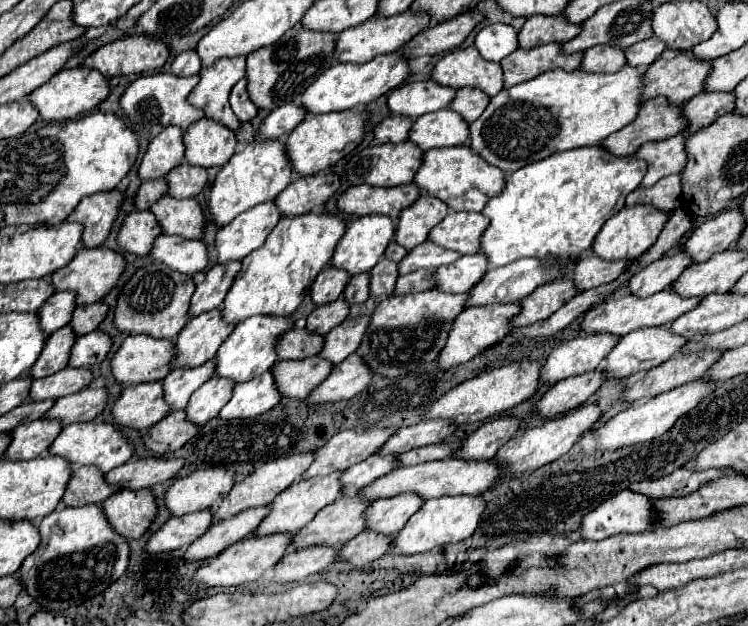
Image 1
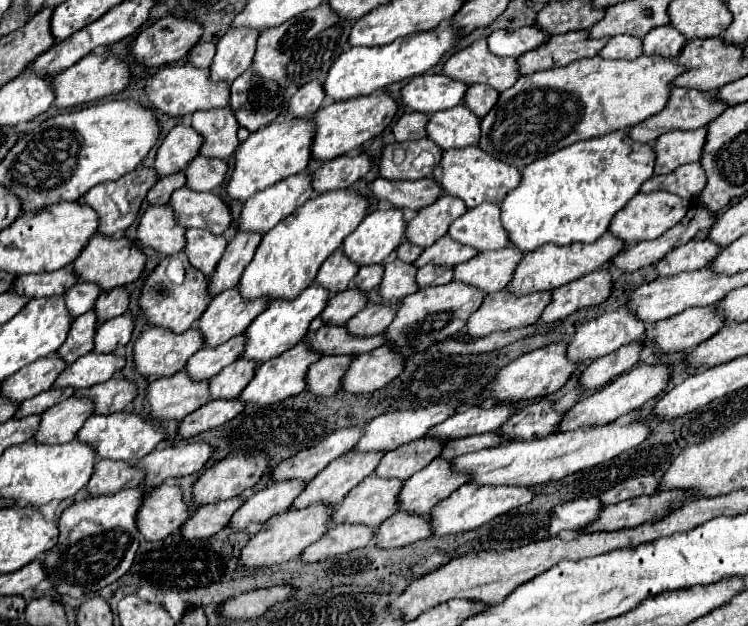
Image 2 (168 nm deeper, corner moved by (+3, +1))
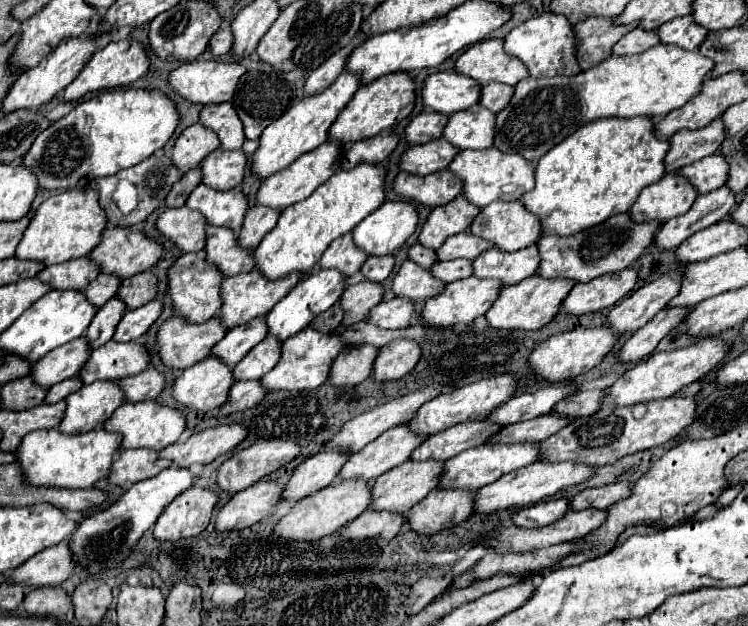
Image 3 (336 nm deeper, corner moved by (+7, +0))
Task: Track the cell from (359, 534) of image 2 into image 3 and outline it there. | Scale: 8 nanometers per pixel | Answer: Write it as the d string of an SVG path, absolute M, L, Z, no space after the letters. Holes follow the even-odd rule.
M368 509L364 515L346 525L344 537L350 539L394 539L402 525L406 525L406 513Z

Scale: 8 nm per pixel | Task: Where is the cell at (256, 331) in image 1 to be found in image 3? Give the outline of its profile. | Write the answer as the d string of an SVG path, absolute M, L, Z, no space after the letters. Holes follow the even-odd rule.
M318 269L310 275L306 275L278 305L274 305L274 309L268 313L266 321L268 321L268 333L276 335L278 339L288 339L290 335L296 335L298 331L302 331L304 327L310 325L310 321L324 313L326 309L330 309L336 301L340 301L342 293L346 289L346 277L340 271L334 269Z

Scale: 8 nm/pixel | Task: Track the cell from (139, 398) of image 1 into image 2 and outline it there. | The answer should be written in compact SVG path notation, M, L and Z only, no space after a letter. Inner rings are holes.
M186 372L158 378L148 384L144 406L156 422L182 420L210 400L208 382L194 382Z

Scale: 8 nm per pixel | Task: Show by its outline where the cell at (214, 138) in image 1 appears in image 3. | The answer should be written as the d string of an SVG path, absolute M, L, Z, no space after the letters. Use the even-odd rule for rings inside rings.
M220 103L220 105L206 105L200 113L200 123L208 129L212 129L220 141L222 149L242 149L242 143L246 139L242 121L238 113L234 111L232 103Z

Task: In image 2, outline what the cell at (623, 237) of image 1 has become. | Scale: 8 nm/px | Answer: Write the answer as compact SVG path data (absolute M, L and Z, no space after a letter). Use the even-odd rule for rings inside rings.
M650 192L650 194L636 194L616 216L614 222L610 222L610 234L614 234L618 240L624 242L624 246L638 244L644 240L656 240L660 234L676 226L688 212L690 202L678 198L670 192Z

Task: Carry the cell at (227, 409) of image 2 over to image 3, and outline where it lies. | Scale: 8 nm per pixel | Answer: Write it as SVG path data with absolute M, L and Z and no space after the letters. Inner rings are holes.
M238 381L234 383L228 401L220 407L216 415L230 415L236 411L244 411L250 407L256 407L264 399L266 391L262 391L260 381Z

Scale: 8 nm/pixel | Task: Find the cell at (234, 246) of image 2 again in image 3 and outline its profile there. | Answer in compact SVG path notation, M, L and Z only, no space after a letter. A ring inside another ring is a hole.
M258 205L248 209L244 225L238 233L238 243L242 247L256 247L262 241L262 237L274 229L280 213L282 211L270 211L270 207L258 207Z

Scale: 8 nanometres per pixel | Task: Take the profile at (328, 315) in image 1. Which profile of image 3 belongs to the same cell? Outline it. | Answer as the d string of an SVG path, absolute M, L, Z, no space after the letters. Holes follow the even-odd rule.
M360 281L356 285L348 285L340 299L340 305L344 309L342 325L350 327L354 323L366 321L368 311L382 301L382 295L384 295L384 287L374 281Z

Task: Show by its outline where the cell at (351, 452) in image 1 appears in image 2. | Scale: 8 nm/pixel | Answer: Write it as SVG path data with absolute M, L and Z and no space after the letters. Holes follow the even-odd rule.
M450 402L450 404L436 404L436 406L428 406L428 408L412 408L412 410L396 410L396 412L388 412L382 414L370 422L366 422L362 426L362 436L356 442L356 446L352 448L352 452L388 452L394 450L396 446L402 446L406 442L418 440L426 434L426 430L430 426L436 426L438 422L446 420L448 416L452 416L456 412L456 406L460 402Z

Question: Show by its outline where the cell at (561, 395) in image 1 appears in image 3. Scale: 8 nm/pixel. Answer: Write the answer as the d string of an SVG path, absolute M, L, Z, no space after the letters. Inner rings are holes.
M666 307L660 313L656 313L644 327L640 327L622 347L618 359L624 363L640 361L642 357L650 355L662 337L666 337L668 331L676 329L688 315L688 307Z

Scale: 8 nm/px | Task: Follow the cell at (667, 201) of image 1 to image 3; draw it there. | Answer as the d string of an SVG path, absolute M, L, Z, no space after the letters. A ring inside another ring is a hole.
M720 153L712 157L704 157L688 167L682 167L680 173L690 179L690 183L698 189L698 193L714 191L722 185L726 185L728 179L728 163L722 159Z

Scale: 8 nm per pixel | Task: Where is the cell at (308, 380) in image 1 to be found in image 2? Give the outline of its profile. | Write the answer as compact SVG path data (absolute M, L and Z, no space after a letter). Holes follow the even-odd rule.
M322 356L306 372L306 390L316 398L334 396L340 388L340 378L350 364L350 356Z

